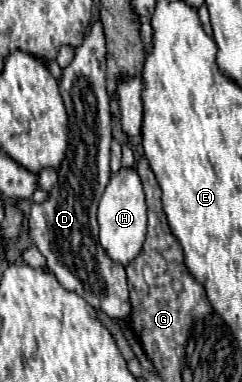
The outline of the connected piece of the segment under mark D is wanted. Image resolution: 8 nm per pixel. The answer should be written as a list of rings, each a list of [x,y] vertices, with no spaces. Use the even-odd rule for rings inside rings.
[[[101,19],[91,25],[91,33],[85,37],[83,45],[77,47],[75,59],[67,69],[61,69],[57,61],[49,63],[49,71],[55,79],[61,79],[63,73],[61,93],[69,115],[69,149],[59,169],[59,183],[49,193],[45,203],[31,207],[29,231],[33,243],[47,259],[47,267],[65,289],[77,293],[95,309],[105,311],[109,317],[117,319],[119,325],[127,325],[131,301],[125,267],[109,259],[97,237],[97,205],[111,177],[111,113],[105,69],[105,33]]]

